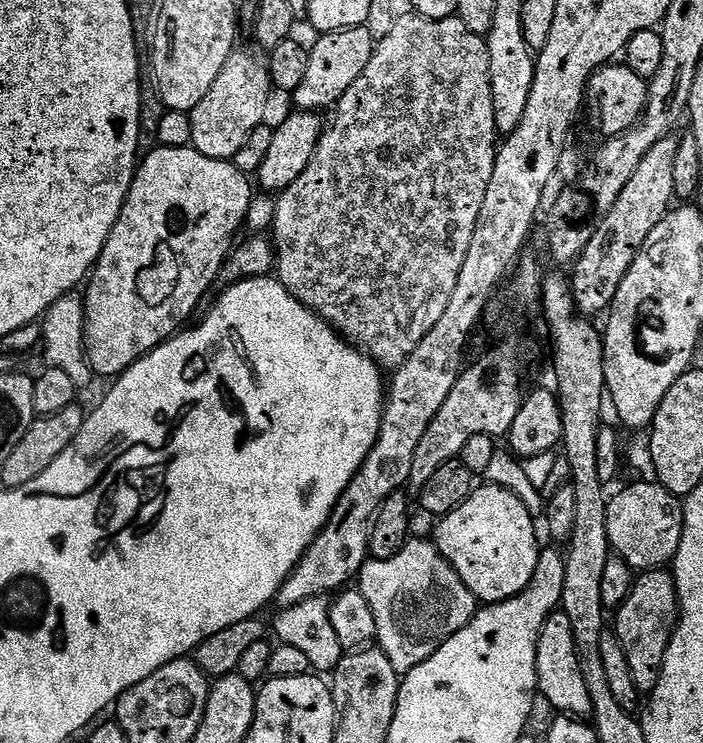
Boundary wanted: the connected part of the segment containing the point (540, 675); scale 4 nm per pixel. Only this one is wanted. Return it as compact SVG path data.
M553 611L552 615L545 618L540 636L536 639L534 684L537 689L540 687L541 694L557 708L557 713L571 714L577 718L592 716L592 699L580 672L580 659L576 657L574 626L570 626L570 618L563 611Z

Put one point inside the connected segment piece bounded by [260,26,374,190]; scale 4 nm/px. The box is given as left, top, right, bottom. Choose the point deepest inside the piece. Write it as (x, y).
(335, 60)

